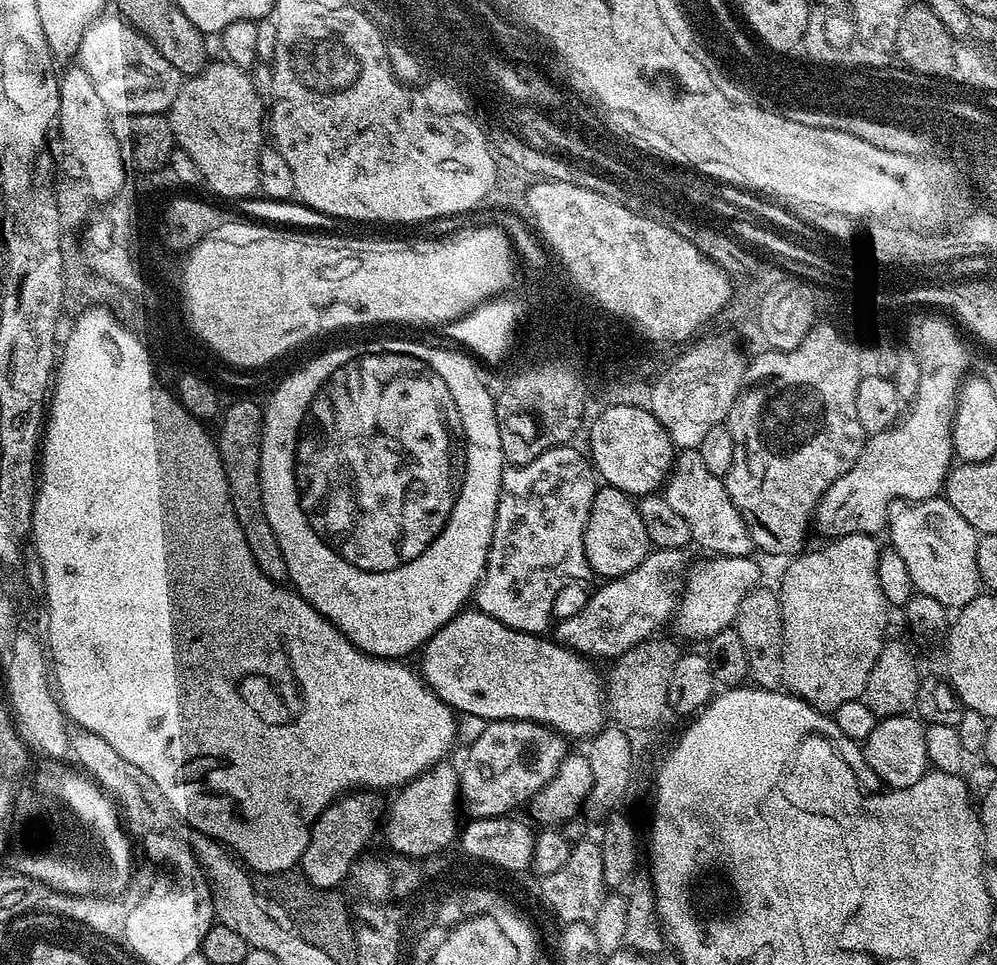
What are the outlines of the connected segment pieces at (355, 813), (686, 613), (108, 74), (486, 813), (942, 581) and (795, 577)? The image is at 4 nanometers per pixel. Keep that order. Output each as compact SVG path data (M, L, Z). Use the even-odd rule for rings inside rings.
M355 794L345 795L343 798L337 798L333 804L324 813L312 823L312 827L308 833L308 845L303 856L300 857L298 865L299 871L304 871L303 878L311 887L317 889L333 890L344 879L349 879L353 865L361 859L363 848L369 845L372 840L369 833L372 831L372 819L367 810L366 804L359 801Z
M718 556L706 558L702 564L693 568L684 584L684 597L678 600L674 608L674 624L676 620L677 637L685 636L688 640L707 641L714 634L724 628L731 628L736 623L738 606L742 606L742 598L761 583L760 568L755 564L752 556Z
M104 14L88 27L79 48L79 63L86 74L90 74L90 82L94 90L98 90L98 98L102 98L104 105L108 106L112 104L113 96L120 107L118 112L121 116L167 113L178 89L177 77L173 75L171 65L166 58L157 54L152 54L149 60L140 60L140 55L149 51L148 40L142 38L119 15L113 15Z
M498 720L489 721L473 742L460 768L461 793L471 803L470 813L473 817L505 816L510 809L524 803L529 803L533 797L547 786L557 773L561 762L568 755L567 741L560 733L551 731L544 724L536 724L530 720Z
M944 498L926 499L897 511L886 529L891 547L902 554L917 593L936 598L948 610L959 610L981 591L978 572L980 536L974 526Z
M867 532L837 536L825 548L797 555L793 559L797 560L785 570L780 580L778 595L784 623L783 687L825 714L836 712L842 702L863 697L866 678L870 678L870 670L874 670L874 662L878 662L880 649L886 643L883 628L886 601L882 586L878 586L878 558L882 548L876 545L876 540L875 535Z

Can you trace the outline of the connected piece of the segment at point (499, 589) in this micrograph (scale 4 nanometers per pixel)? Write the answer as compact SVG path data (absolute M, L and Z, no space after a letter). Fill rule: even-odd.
M574 447L552 448L538 454L538 458L530 462L508 466L504 470L492 545L488 551L488 565L484 567L484 574L476 586L474 604L476 600L475 607L479 611L494 617L516 632L547 633L544 631L547 628L549 631L556 595L571 580L584 580L587 576L593 575L586 558L584 535L592 503L596 497L598 476L589 457L585 453L583 456Z

